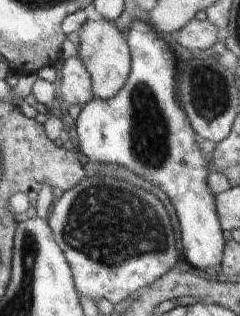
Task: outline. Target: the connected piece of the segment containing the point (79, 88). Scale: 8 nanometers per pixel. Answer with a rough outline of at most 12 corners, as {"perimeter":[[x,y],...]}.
{"perimeter":[[79,56],[65,60],[57,84],[68,106],[93,99],[91,74]]}

